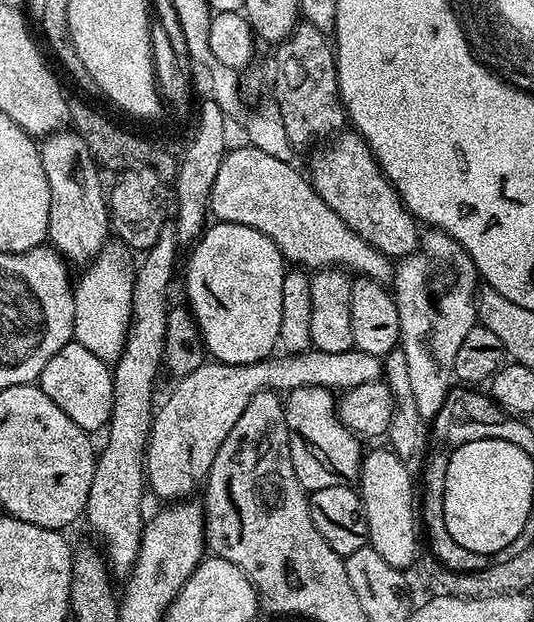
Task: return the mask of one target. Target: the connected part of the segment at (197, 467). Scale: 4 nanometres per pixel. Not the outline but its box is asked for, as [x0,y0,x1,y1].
[144,349,383,501]

